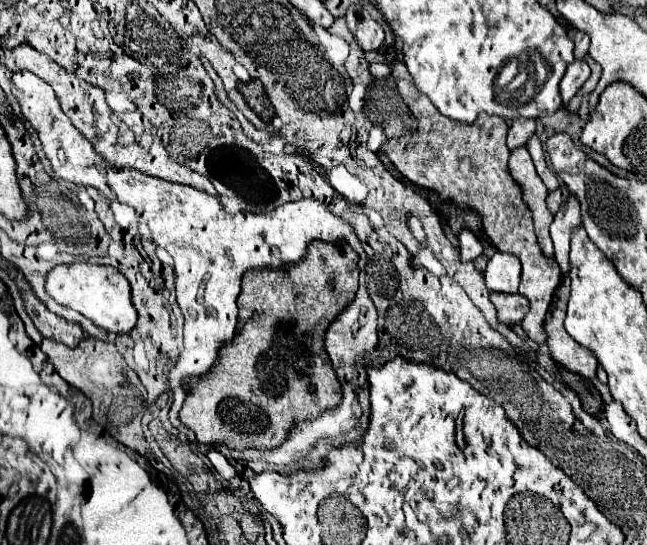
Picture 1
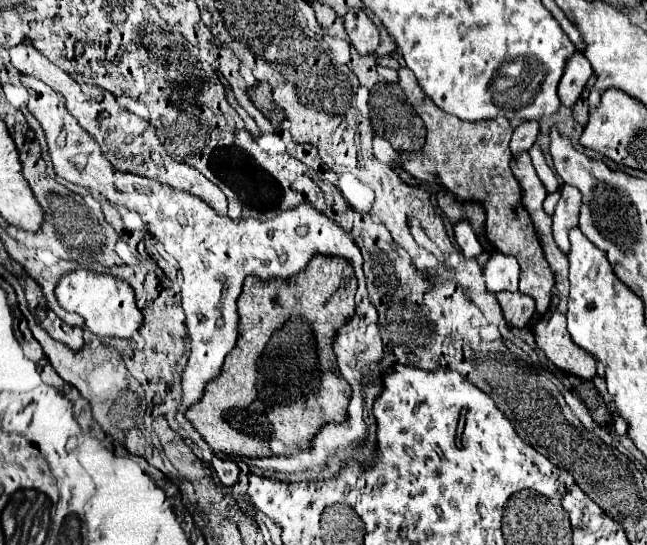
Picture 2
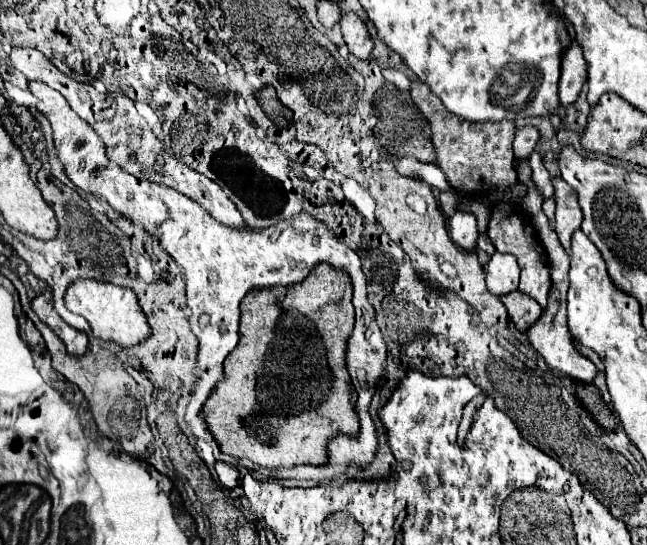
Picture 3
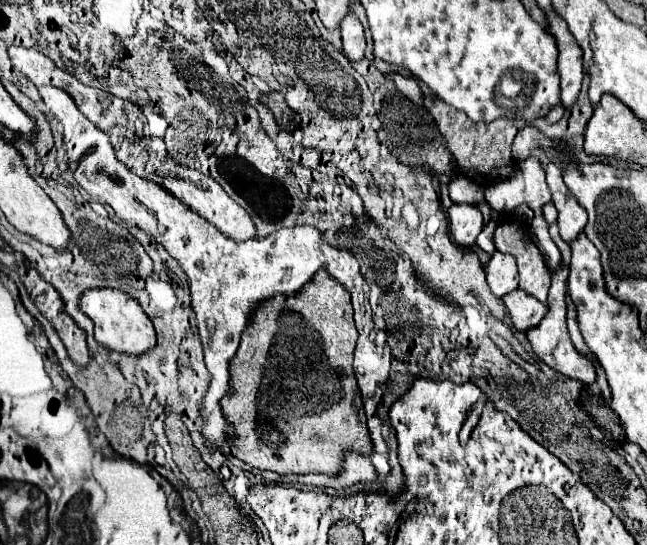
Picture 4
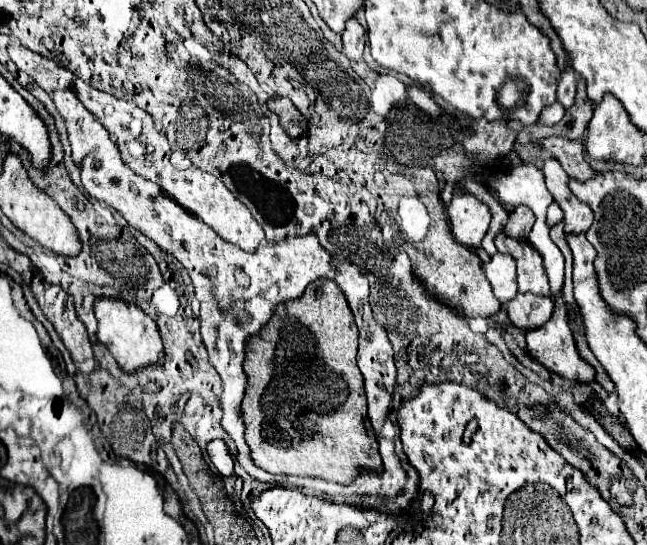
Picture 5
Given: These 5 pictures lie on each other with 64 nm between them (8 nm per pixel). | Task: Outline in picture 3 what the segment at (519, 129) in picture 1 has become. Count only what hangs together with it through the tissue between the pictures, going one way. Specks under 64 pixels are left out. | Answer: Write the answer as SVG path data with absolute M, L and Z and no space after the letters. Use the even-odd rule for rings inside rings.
M532 126L520 128L516 132L516 138L514 138L514 156L516 156L516 160L526 160L532 154L532 150L536 148L538 138L540 138L540 134L538 134L536 128L532 128Z

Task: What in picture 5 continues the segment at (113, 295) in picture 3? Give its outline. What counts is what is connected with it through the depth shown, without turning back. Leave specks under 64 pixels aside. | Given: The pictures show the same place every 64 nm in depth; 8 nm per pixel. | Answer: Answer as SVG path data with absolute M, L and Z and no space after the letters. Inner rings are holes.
M102 298L96 300L94 304L94 314L98 320L98 340L108 346L112 356L116 358L118 366L132 374L138 372L146 366L158 364L164 358L164 342L160 336L160 330L156 322L146 316L138 306L126 304L122 300L112 300L112 298Z

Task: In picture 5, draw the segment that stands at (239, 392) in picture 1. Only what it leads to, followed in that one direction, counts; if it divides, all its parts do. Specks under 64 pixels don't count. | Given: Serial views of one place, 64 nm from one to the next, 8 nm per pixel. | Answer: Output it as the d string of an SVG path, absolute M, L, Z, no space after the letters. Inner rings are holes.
M316 280L308 286L302 298L286 302L276 310L276 314L270 318L268 326L256 334L256 338L250 338L248 342L248 360L244 366L248 366L248 396L244 398L244 420L246 420L246 444L250 446L252 460L266 472L272 474L294 474L294 476L310 476L310 478L322 478L336 484L350 484L360 472L374 472L382 474L382 458L378 452L378 440L368 424L368 406L366 406L366 392L364 392L364 378L356 364L356 352L358 352L358 330L354 324L352 310L348 308L348 302L340 288L332 280Z

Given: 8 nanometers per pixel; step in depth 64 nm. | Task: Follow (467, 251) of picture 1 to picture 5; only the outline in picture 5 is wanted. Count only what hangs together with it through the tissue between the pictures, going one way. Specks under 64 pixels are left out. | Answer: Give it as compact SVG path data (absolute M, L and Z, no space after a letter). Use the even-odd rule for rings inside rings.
M460 188L448 202L446 212L452 224L454 238L468 248L480 248L490 228L492 220L490 208L482 200L478 200L472 192Z

